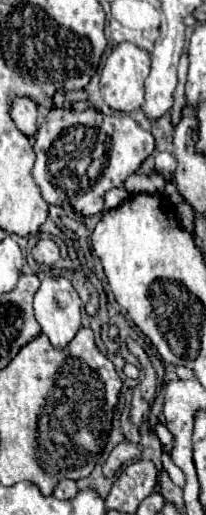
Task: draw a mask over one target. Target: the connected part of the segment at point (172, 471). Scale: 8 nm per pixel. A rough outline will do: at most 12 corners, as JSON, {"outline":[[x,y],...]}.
{"outline":[[163,450],[163,468],[171,480],[183,488],[185,478],[181,470],[171,462],[169,452]]}

